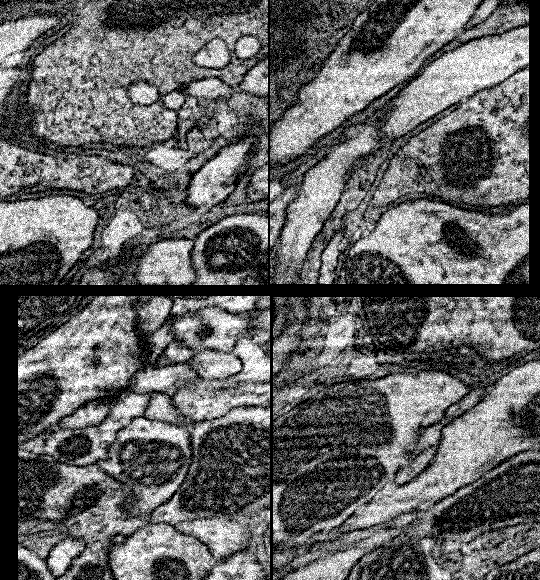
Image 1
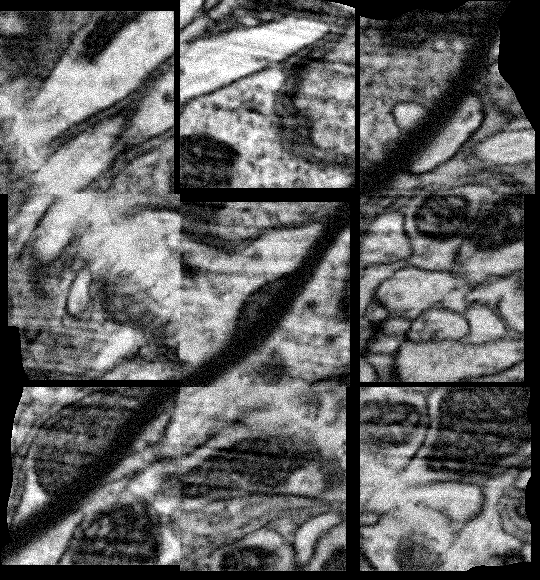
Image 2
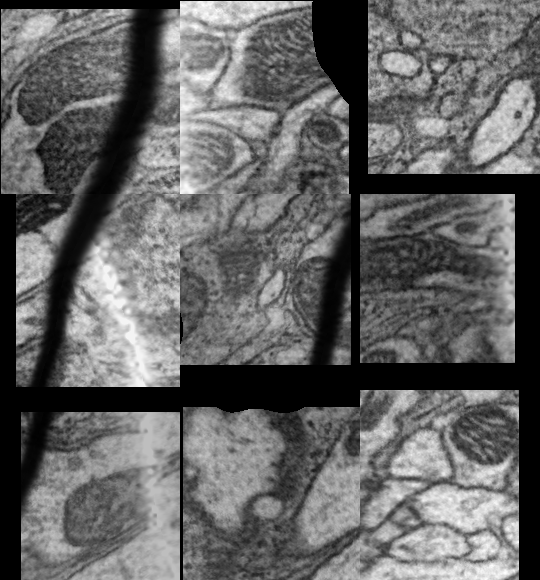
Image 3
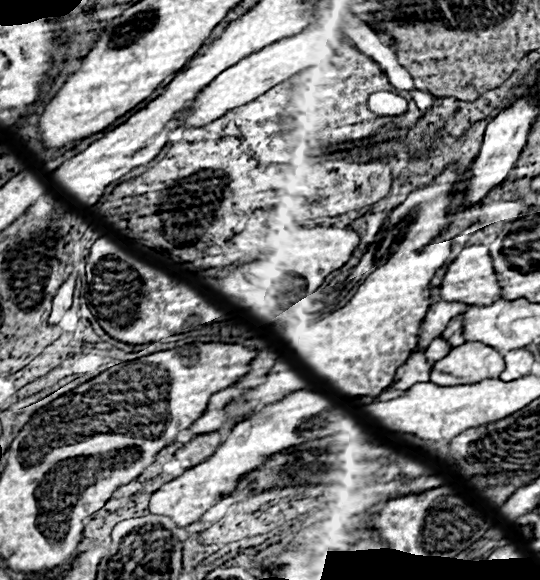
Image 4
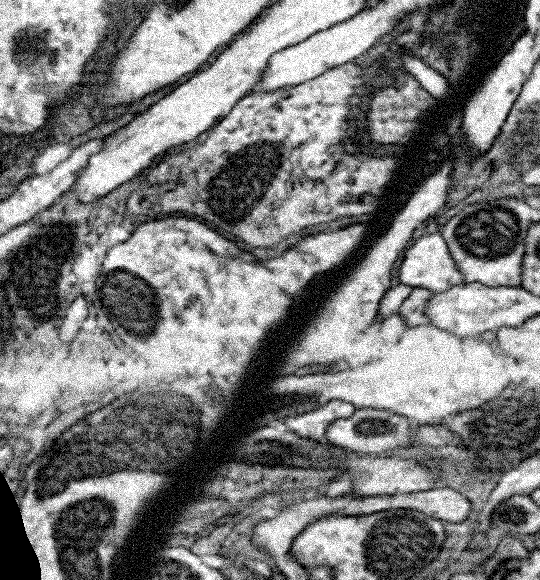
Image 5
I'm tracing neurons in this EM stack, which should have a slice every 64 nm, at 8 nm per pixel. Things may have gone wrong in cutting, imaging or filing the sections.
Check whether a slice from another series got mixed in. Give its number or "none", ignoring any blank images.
none

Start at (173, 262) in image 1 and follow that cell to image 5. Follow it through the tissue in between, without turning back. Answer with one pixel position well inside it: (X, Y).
(429, 264)

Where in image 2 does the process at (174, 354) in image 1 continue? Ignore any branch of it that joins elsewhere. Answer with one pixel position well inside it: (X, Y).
(376, 311)

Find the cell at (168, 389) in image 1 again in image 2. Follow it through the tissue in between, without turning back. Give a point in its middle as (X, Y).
(379, 343)

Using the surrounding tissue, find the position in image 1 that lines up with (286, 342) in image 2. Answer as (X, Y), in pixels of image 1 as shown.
(55, 369)

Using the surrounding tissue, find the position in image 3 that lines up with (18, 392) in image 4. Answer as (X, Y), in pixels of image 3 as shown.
(63, 30)

